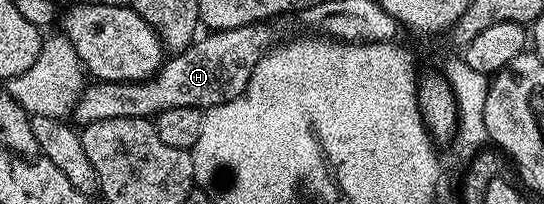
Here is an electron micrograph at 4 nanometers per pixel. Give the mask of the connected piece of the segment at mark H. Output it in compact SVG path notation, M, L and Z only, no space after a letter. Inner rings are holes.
M261 22L227 31L210 31L207 39L199 38L185 51L167 58L155 75L143 79L141 83L95 82L95 87L90 85L82 91L73 109L73 118L78 118L79 124L85 125L116 117L145 119L158 115L164 109L177 107L209 109L224 105L245 93L254 67L275 42L273 33L266 27L269 26Z

